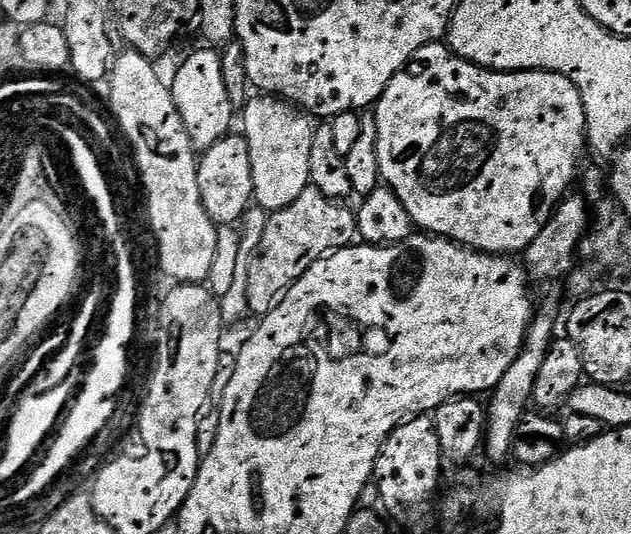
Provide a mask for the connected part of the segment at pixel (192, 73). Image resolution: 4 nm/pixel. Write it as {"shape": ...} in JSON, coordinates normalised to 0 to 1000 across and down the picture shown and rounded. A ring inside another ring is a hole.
{"shape":[[[320,88],[303,99],[284,122],[277,146],[269,146],[274,193],[281,193],[281,208],[287,215],[287,230],[293,230],[293,245],[300,245],[300,260],[312,283],[338,275],[353,257],[368,247],[366,232],[374,232],[376,206],[363,185],[363,170],[357,165],[357,140],[350,140],[352,105],[339,90]]]}

